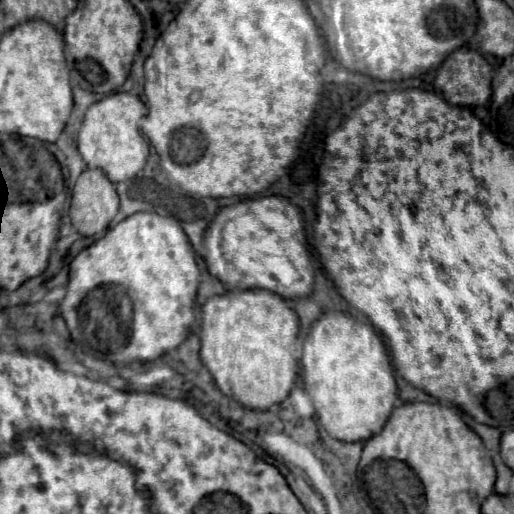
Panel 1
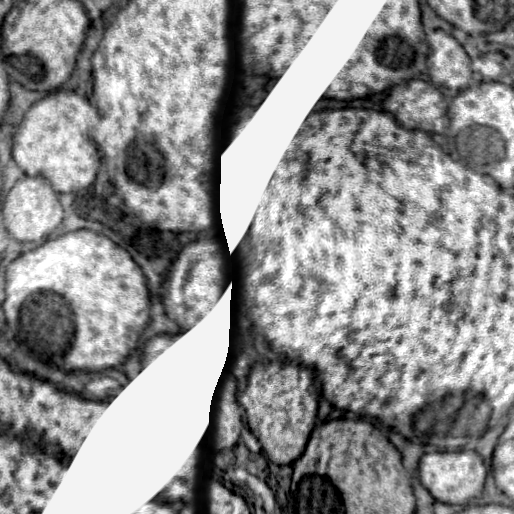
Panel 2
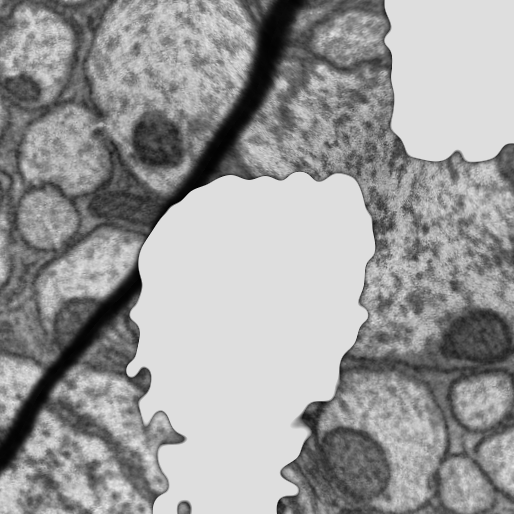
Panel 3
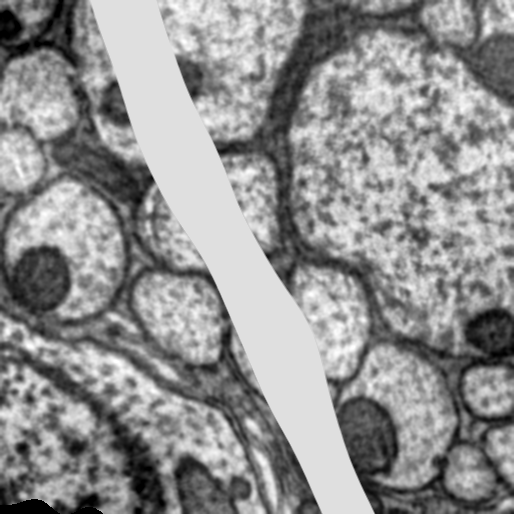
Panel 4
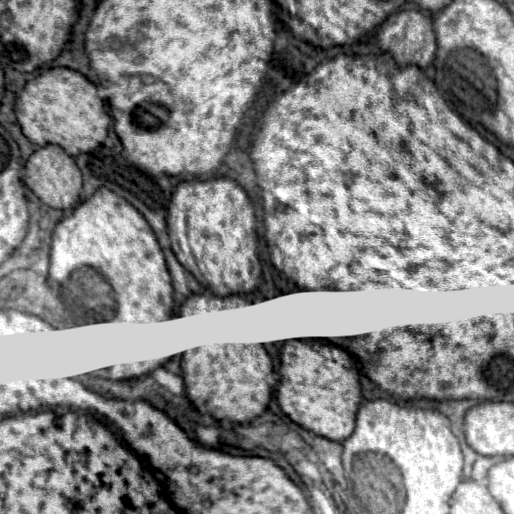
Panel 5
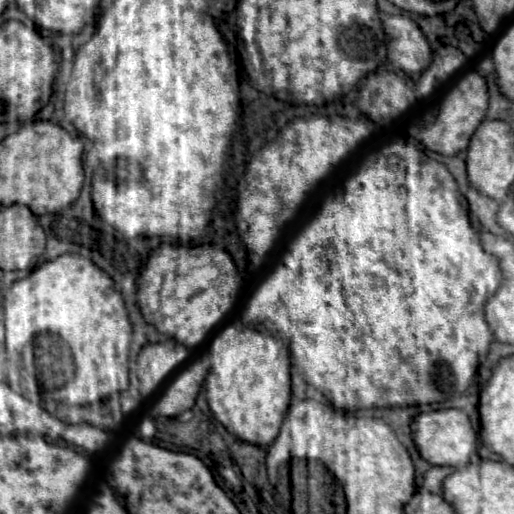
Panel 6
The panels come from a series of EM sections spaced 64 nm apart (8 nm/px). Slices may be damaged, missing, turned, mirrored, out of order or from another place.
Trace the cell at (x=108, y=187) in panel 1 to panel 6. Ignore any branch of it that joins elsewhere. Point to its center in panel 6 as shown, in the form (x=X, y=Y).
(x=16, y=242)

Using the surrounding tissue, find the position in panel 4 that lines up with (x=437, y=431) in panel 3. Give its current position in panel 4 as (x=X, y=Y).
(x=448, y=416)

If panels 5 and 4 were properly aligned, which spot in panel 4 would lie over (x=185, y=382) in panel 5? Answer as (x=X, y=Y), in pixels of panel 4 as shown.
(x=139, y=322)

